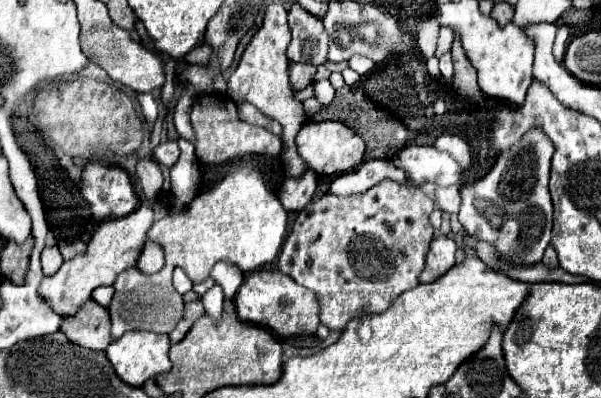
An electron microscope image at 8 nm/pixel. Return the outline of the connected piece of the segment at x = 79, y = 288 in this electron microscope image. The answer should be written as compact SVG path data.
M142 204L126 216L106 218L104 222L100 222L100 226L92 234L86 254L76 256L70 262L64 262L56 274L46 276L42 280L40 284L42 296L46 296L46 300L54 304L54 310L62 316L72 316L74 312L78 312L78 308L92 296L96 288L112 286L118 272L138 262L138 256L146 240L146 232L150 230L152 222L154 222L154 212L150 204Z

